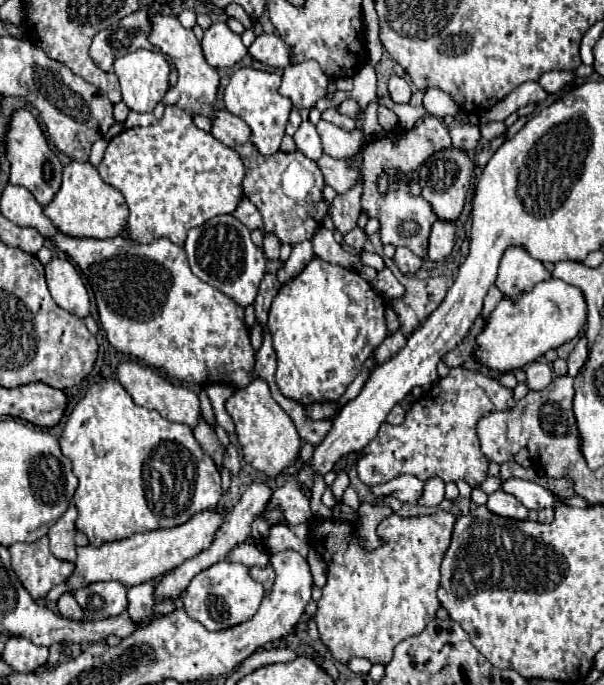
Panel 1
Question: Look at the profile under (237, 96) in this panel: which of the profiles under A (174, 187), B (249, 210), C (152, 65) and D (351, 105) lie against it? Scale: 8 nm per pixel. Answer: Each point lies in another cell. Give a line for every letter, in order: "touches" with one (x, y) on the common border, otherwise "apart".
A: apart
B: apart
C: apart
D: apart

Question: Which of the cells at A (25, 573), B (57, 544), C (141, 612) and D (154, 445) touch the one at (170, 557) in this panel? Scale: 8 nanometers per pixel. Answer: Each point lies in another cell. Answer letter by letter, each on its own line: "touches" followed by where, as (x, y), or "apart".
A: touches (72, 572)
B: touches (76, 553)
C: touches (140, 583)
D: touches (151, 530)

